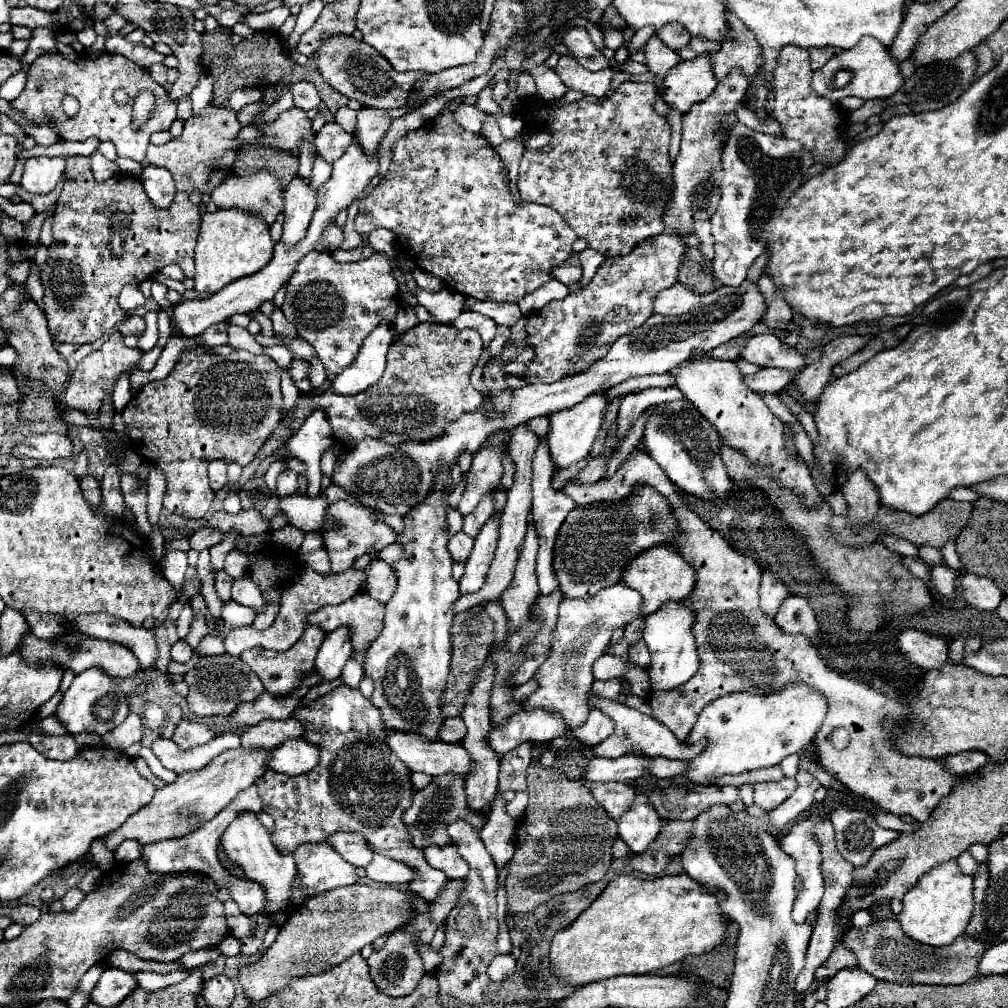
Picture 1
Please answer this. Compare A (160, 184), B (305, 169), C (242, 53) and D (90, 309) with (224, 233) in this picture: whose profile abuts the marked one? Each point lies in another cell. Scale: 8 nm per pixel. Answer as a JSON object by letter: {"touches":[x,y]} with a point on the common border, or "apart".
{"A":"apart","B":"apart","C":"apart","D":{"touches":[195,247]}}

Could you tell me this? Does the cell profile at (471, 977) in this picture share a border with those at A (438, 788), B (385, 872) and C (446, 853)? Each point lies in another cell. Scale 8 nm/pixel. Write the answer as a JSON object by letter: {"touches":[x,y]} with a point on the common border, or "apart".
{"A":{"touches":[458,818]},"B":"apart","C":{"touches":[462,859]}}

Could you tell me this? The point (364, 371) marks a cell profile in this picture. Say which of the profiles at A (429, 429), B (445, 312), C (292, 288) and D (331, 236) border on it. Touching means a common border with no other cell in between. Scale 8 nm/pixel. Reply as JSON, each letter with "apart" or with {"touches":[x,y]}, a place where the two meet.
{"A":{"touches":[346,394]},"B":"apart","C":{"touches":[361,345]},"D":"apart"}

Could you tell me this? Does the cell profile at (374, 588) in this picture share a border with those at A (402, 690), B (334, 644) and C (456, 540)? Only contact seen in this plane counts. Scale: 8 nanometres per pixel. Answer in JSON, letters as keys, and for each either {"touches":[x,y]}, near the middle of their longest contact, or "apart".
{"A":{"touches":[396,582]},"B":"apart","C":"apart"}

